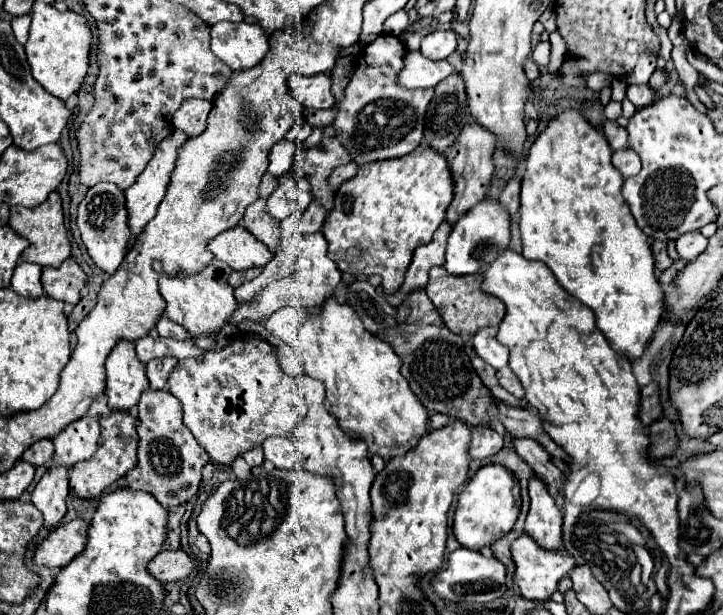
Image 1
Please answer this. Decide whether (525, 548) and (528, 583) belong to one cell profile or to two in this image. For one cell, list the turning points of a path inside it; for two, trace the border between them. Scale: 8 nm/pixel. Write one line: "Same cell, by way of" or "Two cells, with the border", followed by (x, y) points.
Same cell, by way of (533, 562)

